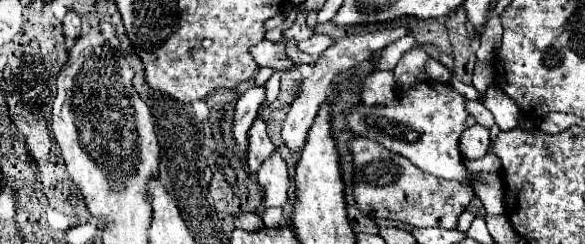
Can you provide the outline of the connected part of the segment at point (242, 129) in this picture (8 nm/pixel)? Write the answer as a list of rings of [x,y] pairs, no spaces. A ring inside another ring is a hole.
[[[253,84],[239,100],[235,106],[235,126],[233,126],[233,138],[237,140],[235,144],[235,154],[239,158],[245,156],[247,150],[247,132],[255,120],[255,116],[259,114],[263,102],[265,102],[265,86]]]

